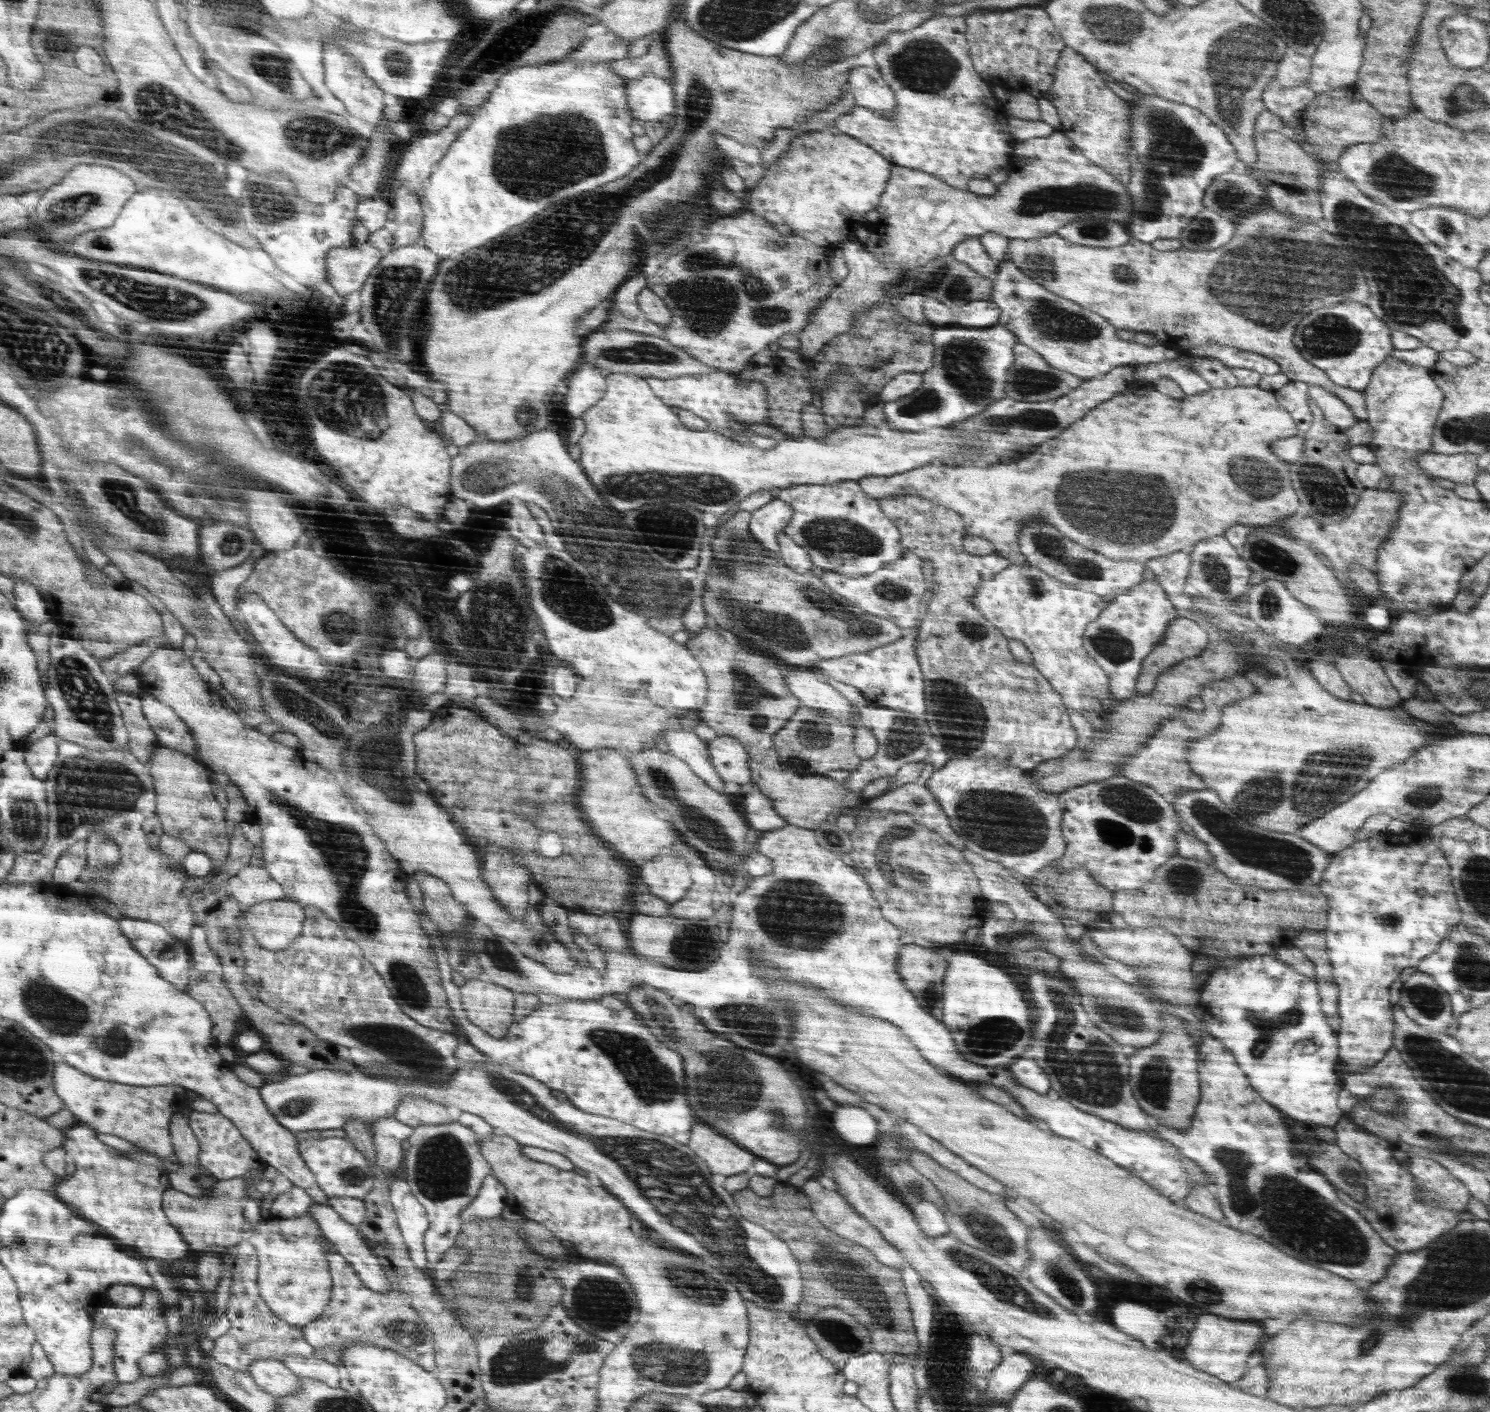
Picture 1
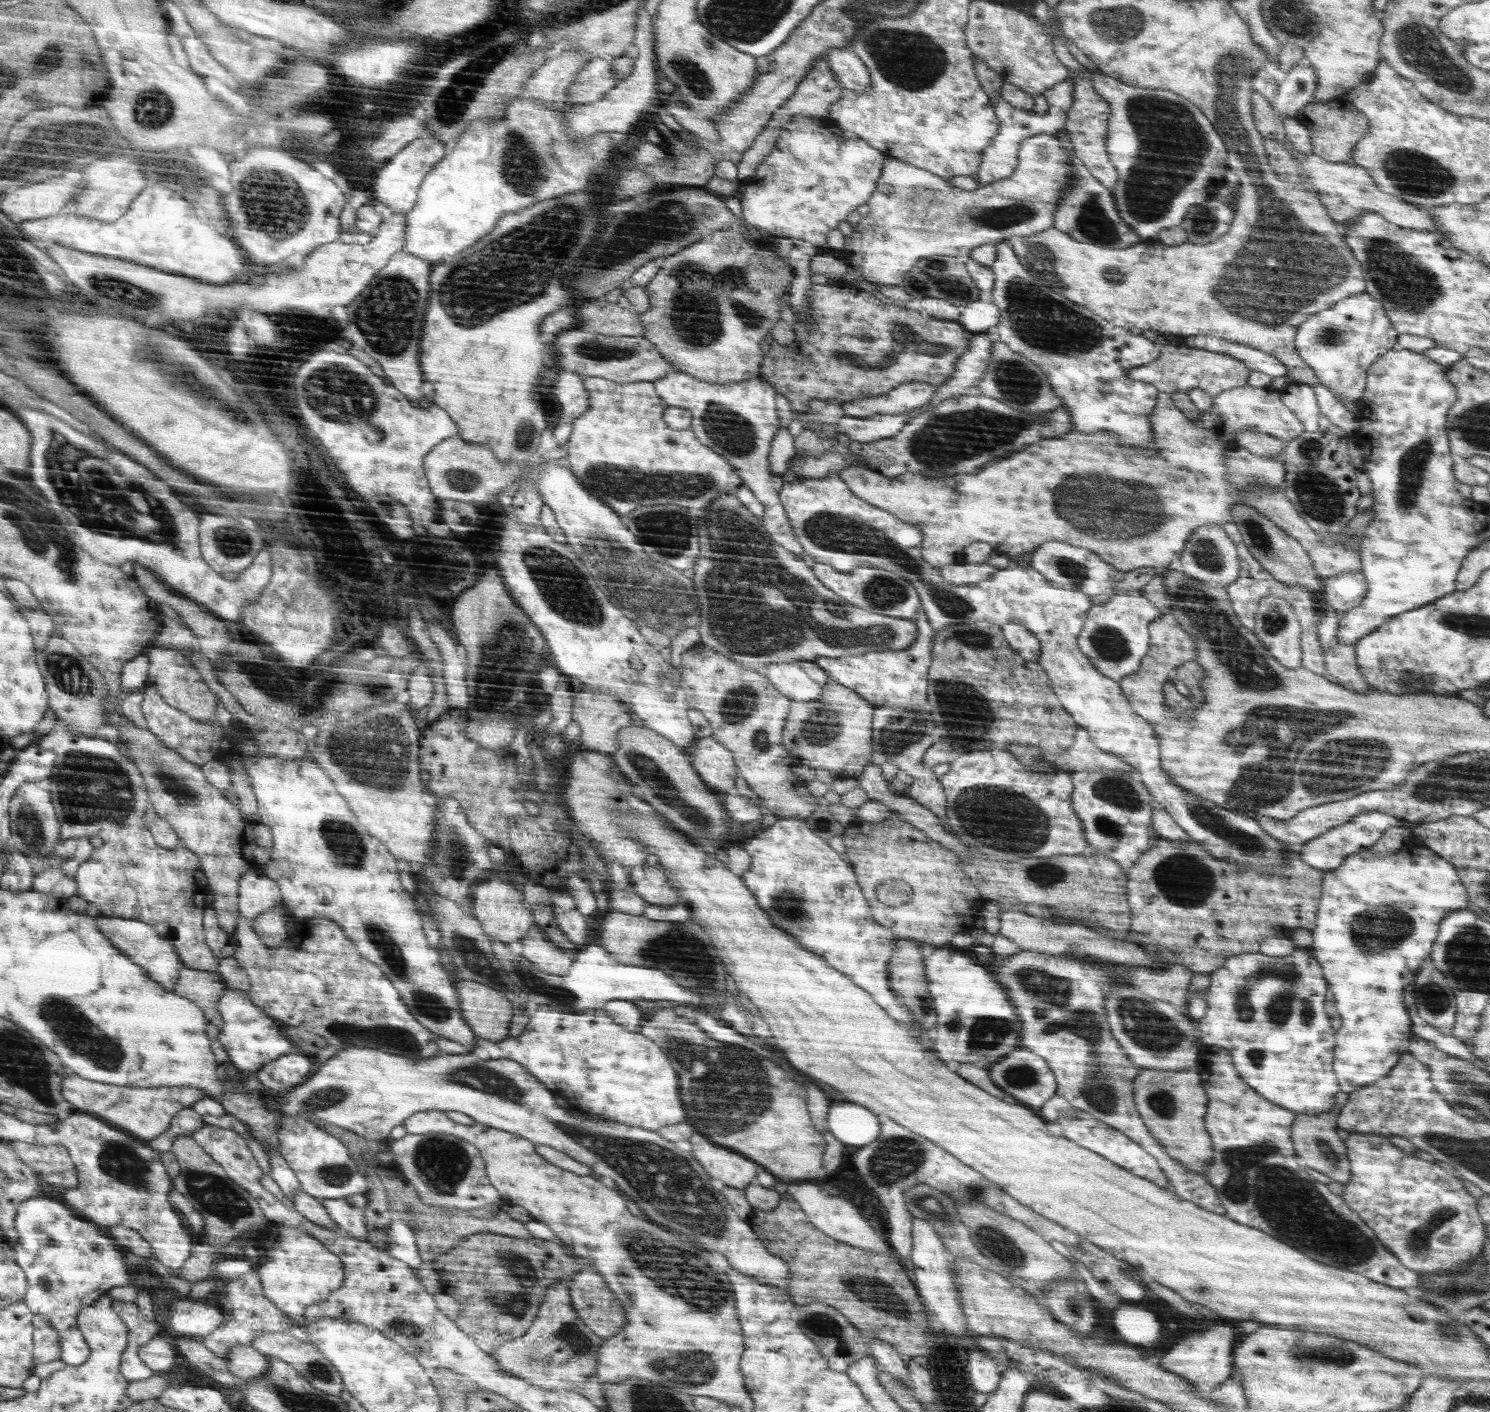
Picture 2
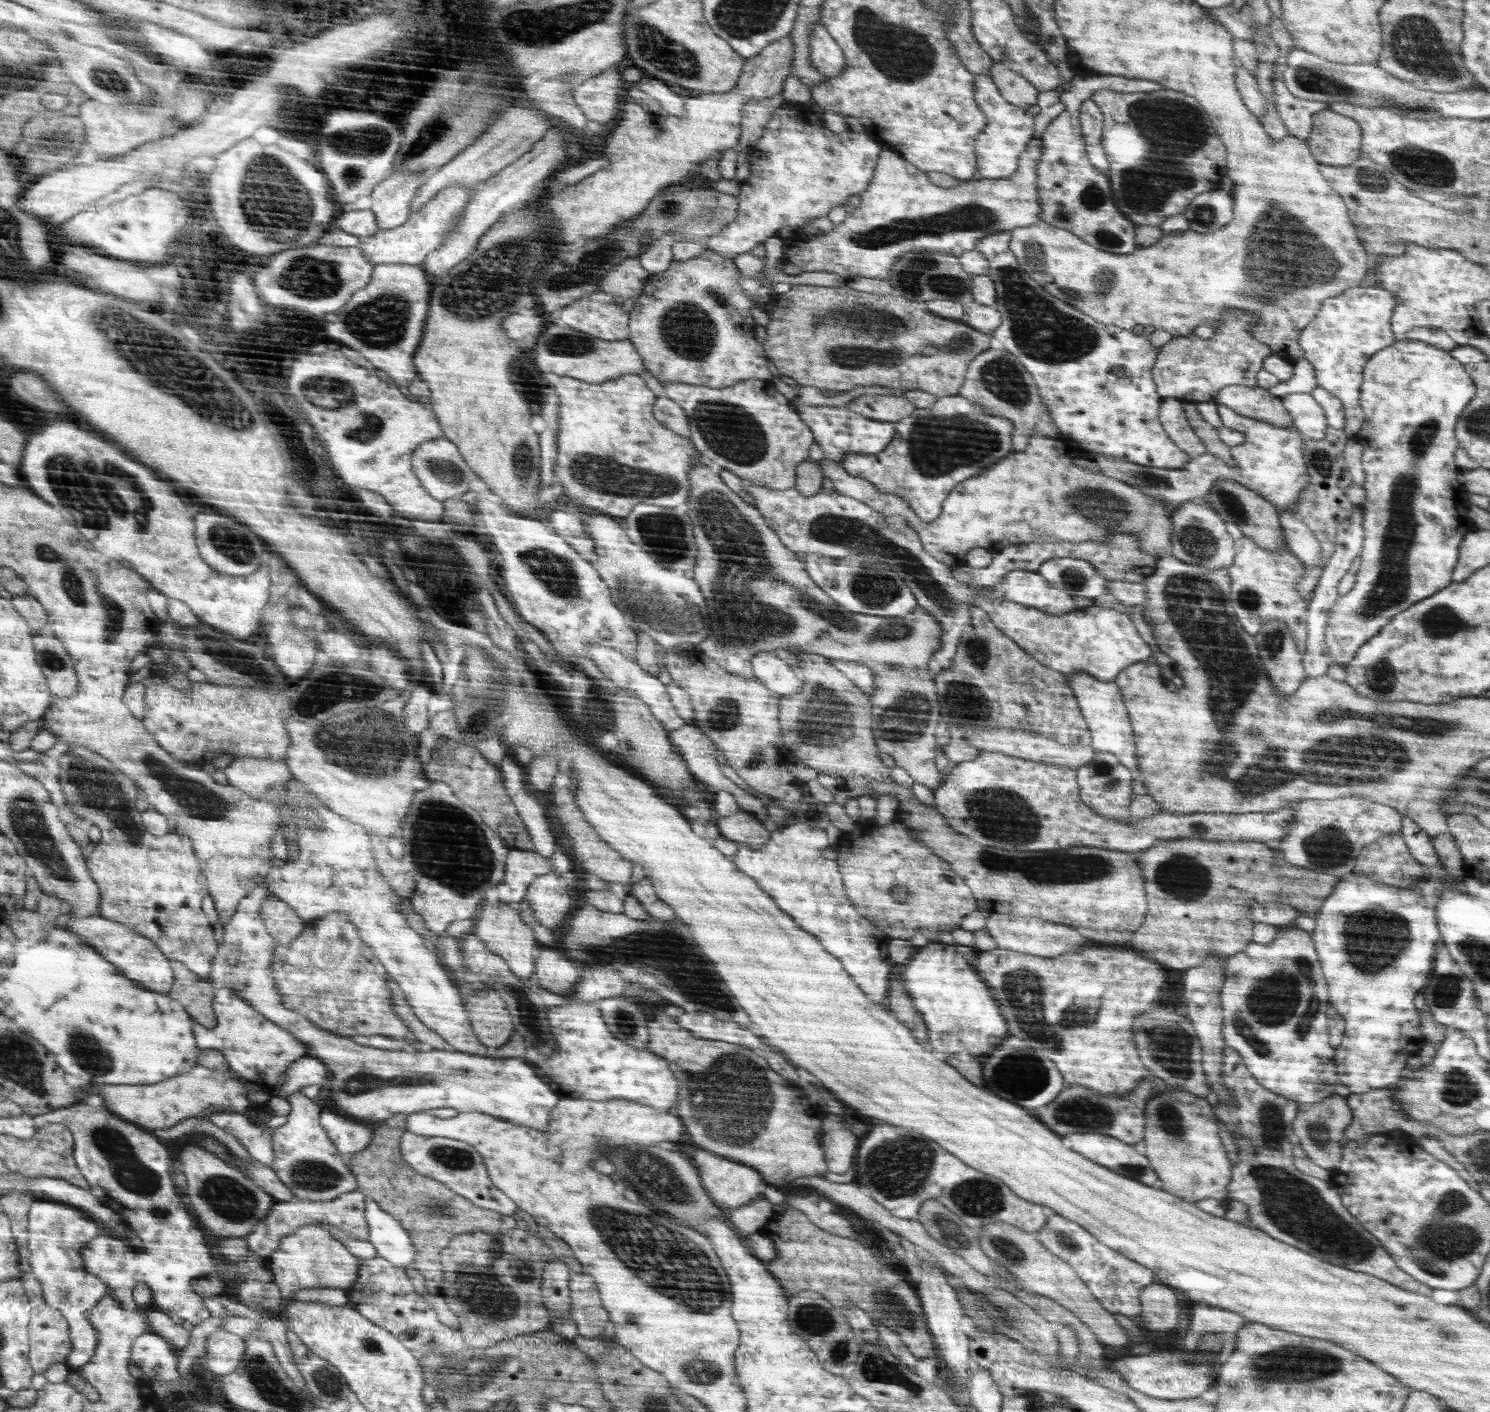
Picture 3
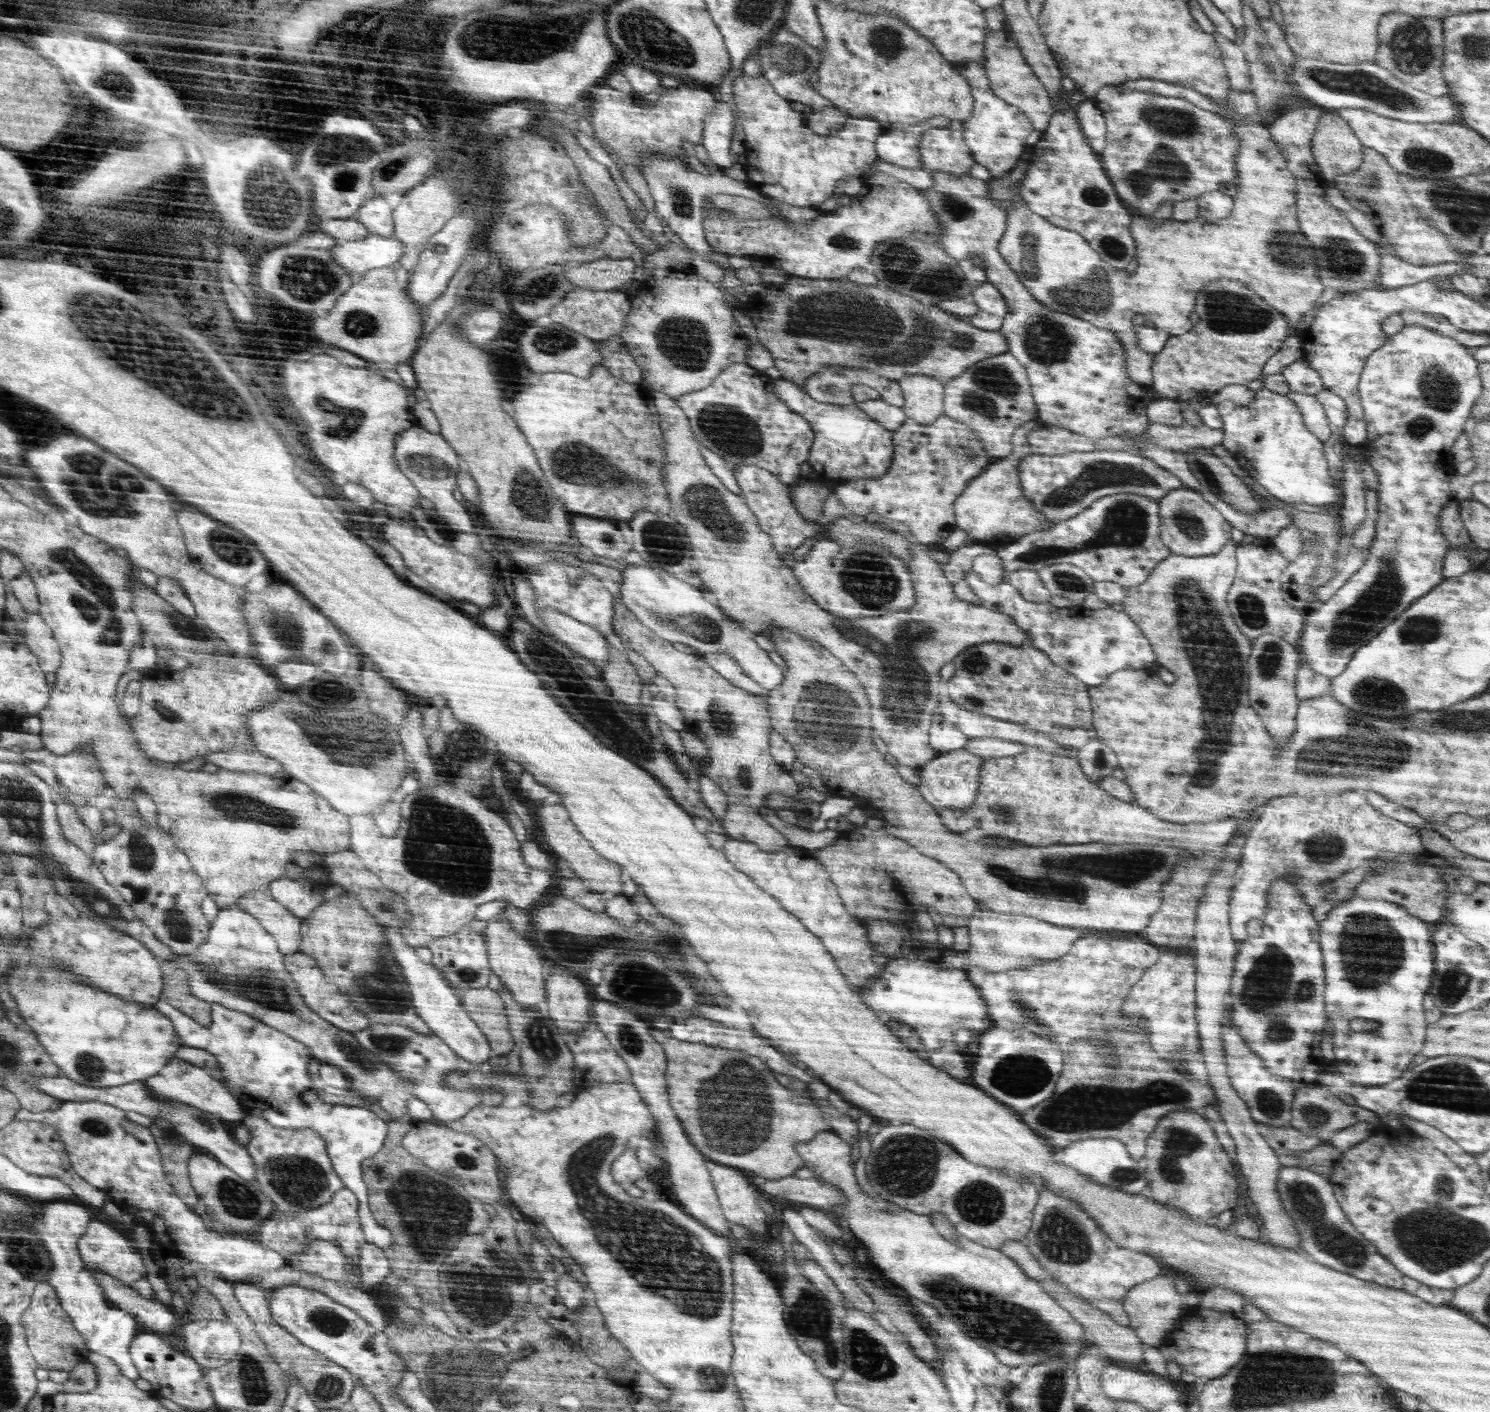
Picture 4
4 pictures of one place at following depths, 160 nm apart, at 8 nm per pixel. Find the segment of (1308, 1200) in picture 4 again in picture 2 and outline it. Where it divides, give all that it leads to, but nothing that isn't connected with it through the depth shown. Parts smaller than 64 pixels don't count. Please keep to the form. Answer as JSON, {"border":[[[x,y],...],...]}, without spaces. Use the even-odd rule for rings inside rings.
{"border":[[[1211,1049],[1206,1056],[1202,1054],[1196,1067],[1201,1076],[1202,1088],[1209,1099],[1204,1118],[1205,1129],[1214,1148],[1213,1161],[1205,1168],[1205,1178],[1218,1193],[1226,1216],[1240,1224],[1257,1228],[1284,1244],[1290,1244],[1292,1248],[1298,1248],[1302,1254],[1322,1264],[1346,1268],[1394,1288],[1421,1286],[1418,1282],[1419,1274],[1406,1268],[1392,1251],[1380,1243],[1375,1232],[1358,1213],[1348,1210],[1348,1205],[1344,1204],[1340,1195],[1330,1192],[1326,1183],[1306,1174],[1291,1139],[1291,1126],[1296,1117],[1294,1112],[1264,1099],[1250,1088],[1237,1073],[1229,1049]]]}

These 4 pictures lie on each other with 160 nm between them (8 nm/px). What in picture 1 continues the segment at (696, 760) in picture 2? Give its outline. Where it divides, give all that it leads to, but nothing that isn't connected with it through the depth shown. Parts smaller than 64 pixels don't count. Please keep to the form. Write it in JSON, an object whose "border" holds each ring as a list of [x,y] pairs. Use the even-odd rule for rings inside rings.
{"border":[[[717,736],[714,740],[706,742],[706,752],[714,765],[716,776],[724,782],[754,784],[750,774],[749,754],[737,738]]]}

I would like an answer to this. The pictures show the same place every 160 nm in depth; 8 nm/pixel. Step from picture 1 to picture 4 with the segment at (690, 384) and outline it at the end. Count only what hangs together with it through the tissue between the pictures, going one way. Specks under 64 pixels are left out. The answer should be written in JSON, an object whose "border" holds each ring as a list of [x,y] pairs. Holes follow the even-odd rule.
{"border":[[[731,364],[726,367],[713,383],[701,391],[692,391],[679,396],[677,404],[685,412],[692,425],[692,431],[705,450],[711,450],[721,456],[729,465],[740,466],[750,464],[758,468],[769,469],[784,485],[796,483],[802,479],[800,465],[809,458],[812,440],[816,433],[812,425],[795,413],[785,402],[775,395],[775,381],[764,372],[758,371],[748,364]]]}

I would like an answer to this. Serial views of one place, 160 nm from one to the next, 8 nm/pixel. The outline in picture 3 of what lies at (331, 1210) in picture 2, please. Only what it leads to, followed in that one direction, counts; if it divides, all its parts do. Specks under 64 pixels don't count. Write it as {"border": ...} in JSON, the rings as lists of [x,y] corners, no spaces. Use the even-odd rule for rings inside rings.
{"border":[[[356,1188],[329,1201],[306,1201],[296,1200],[296,1198],[288,1202],[276,1201],[265,1218],[255,1224],[253,1231],[246,1236],[249,1250],[267,1257],[280,1246],[280,1242],[286,1236],[295,1233],[297,1228],[304,1225],[337,1226],[340,1232],[346,1233],[350,1238],[368,1240],[369,1226],[365,1219],[365,1199],[362,1191]]]}

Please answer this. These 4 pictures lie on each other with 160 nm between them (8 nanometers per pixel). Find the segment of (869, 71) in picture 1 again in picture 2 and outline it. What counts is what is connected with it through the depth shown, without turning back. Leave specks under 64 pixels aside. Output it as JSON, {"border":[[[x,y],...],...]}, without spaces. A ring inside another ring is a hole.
{"border":[[[831,48],[826,62],[843,88],[854,92],[866,92],[870,88],[870,74],[864,62],[849,48]]]}

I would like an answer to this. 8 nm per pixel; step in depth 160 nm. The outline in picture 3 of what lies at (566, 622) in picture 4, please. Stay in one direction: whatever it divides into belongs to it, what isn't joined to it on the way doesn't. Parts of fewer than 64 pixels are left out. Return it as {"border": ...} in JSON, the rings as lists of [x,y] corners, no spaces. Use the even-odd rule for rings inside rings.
{"border":[[[590,644],[589,654],[590,659],[595,662],[596,666],[602,671],[602,674],[605,674],[616,686],[623,688],[623,690],[633,692],[637,698],[645,701],[649,705],[653,715],[662,724],[666,724],[666,730],[668,732],[670,730],[678,730],[684,724],[684,719],[682,717],[678,718],[679,714],[672,704],[670,695],[667,693],[665,677],[651,675],[649,672],[642,670],[642,667],[634,659],[626,658],[621,652],[609,646]]]}

